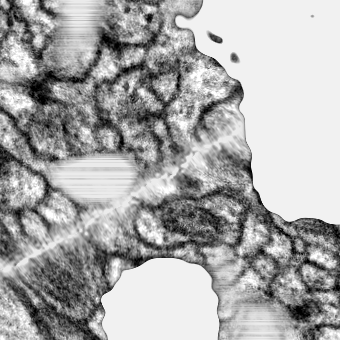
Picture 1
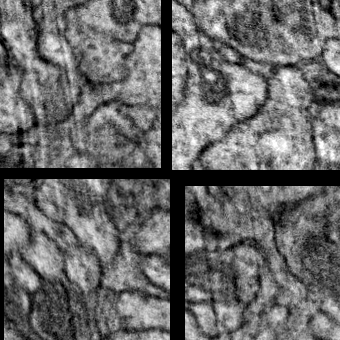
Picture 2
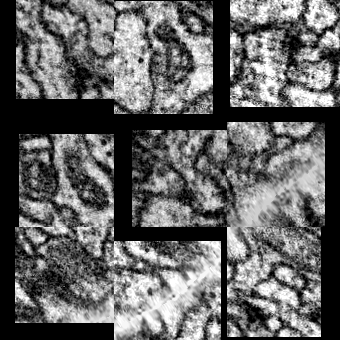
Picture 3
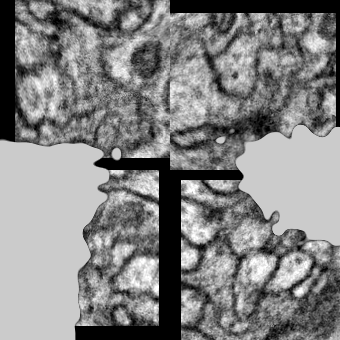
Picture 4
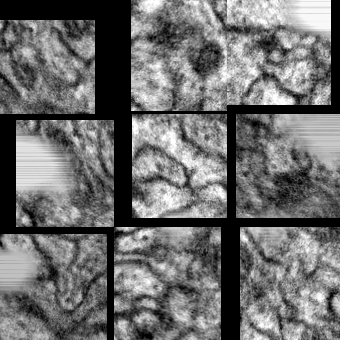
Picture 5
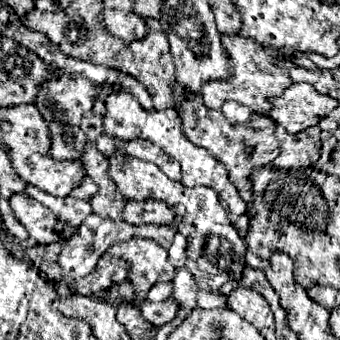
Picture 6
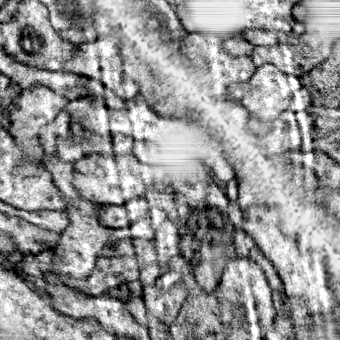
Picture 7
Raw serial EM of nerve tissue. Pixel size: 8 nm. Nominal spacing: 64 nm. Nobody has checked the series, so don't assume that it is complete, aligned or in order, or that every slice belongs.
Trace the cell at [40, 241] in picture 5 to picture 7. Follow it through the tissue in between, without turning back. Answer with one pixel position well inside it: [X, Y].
[50, 220]

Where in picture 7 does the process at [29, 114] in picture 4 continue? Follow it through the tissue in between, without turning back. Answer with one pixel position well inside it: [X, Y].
[265, 95]

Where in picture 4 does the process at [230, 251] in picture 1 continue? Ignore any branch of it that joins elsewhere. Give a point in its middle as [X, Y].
[104, 240]

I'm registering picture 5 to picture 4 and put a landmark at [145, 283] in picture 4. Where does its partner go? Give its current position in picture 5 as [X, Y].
[129, 284]

